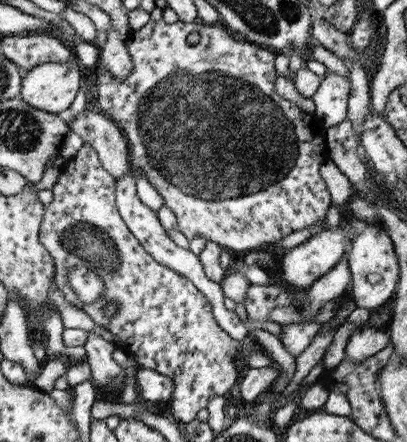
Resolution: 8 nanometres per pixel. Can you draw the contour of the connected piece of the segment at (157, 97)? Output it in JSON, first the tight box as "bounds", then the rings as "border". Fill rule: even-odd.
{"bounds":[94,18,330,252],"border":[[[162,18],[157,21],[149,20],[138,30],[132,30],[130,36],[124,41],[124,48],[130,56],[132,67],[130,67],[130,75],[126,75],[122,81],[112,78],[104,65],[98,66],[97,71],[94,70],[94,86],[96,86],[96,94],[98,94],[95,100],[96,106],[100,108],[104,116],[110,118],[115,126],[121,130],[126,145],[128,145],[129,162],[133,170],[144,175],[152,188],[162,197],[164,206],[167,206],[176,217],[176,229],[188,242],[192,238],[201,236],[234,252],[250,251],[253,248],[256,249],[260,244],[279,242],[281,238],[288,236],[291,232],[310,228],[314,224],[318,226],[318,230],[324,229],[320,224],[330,206],[325,182],[320,176],[320,165],[327,158],[323,138],[324,128],[321,127],[320,119],[313,113],[298,108],[296,104],[280,98],[274,92],[274,77],[276,77],[274,57],[276,57],[276,52],[237,37],[220,23],[203,25],[200,22],[184,23],[178,20],[167,23]],[[192,32],[196,32],[200,36],[194,45],[190,45],[186,41],[186,36]],[[218,114],[220,114],[220,152],[218,152],[218,128],[216,128],[218,126]],[[214,190],[220,190],[222,198],[216,198],[212,194]]]}

